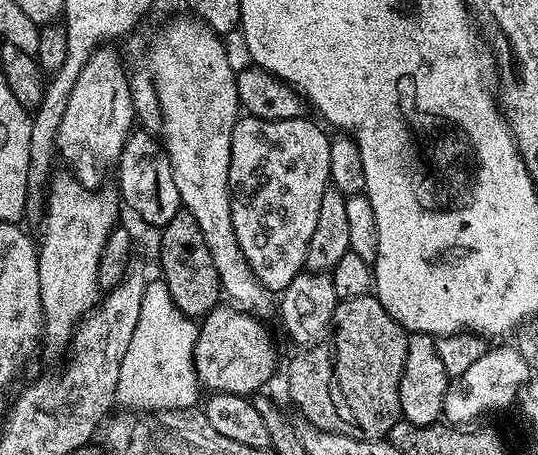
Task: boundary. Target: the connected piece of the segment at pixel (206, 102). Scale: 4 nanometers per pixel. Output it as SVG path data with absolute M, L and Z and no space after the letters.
M194 16L175 18L167 22L159 30L159 35L151 42L147 50L146 69L155 83L157 100L163 117L161 141L166 149L173 168L173 184L177 184L179 201L182 209L188 210L197 220L201 232L205 236L205 244L209 244L209 256L213 256L213 268L217 268L219 285L222 293L227 294L232 303L240 310L264 316L272 313L273 294L266 290L253 276L245 256L237 244L237 236L233 232L233 216L231 215L231 193L229 192L229 160L231 159L231 141L233 128L241 117L241 107L237 96L235 76L236 67L231 67L231 58L223 47L224 39L213 32L213 28Z

